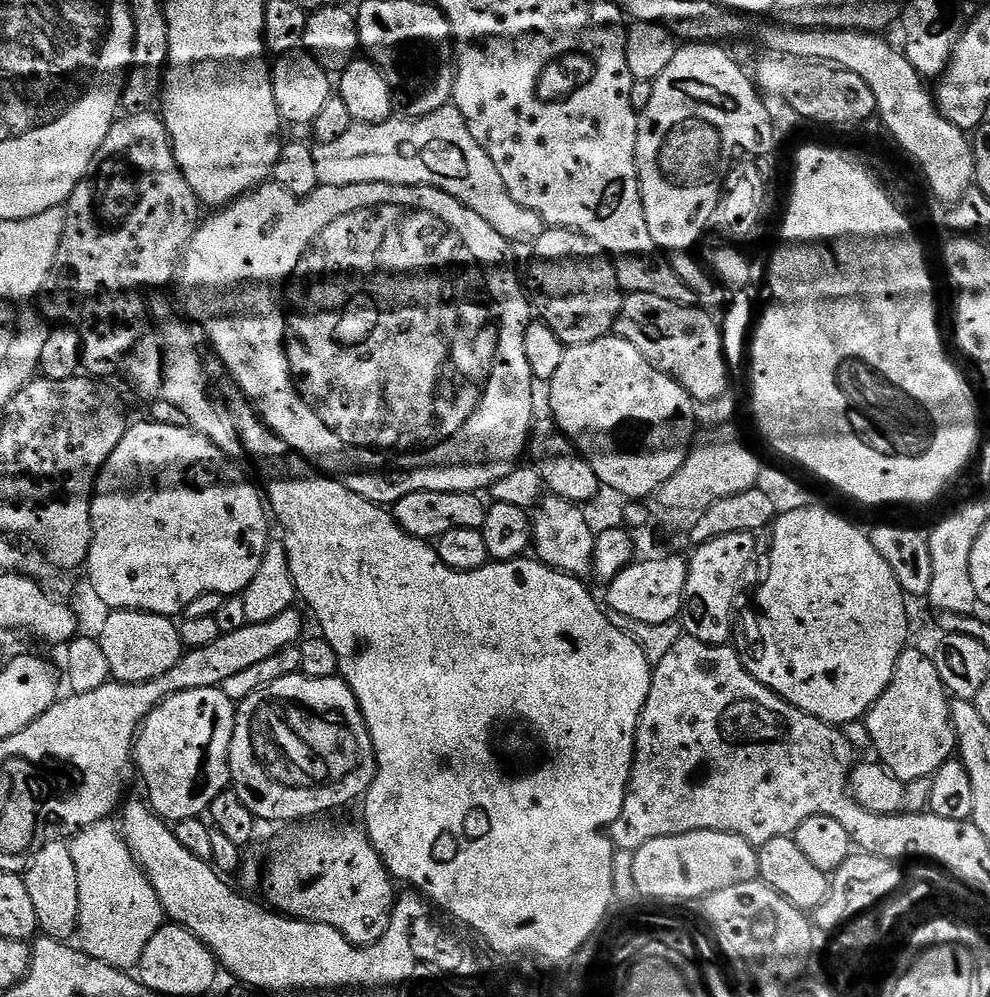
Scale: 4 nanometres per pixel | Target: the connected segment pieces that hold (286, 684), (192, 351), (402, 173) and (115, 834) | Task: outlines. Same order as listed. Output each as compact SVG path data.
M303 674L278 678L278 682L270 682L262 690L250 694L246 699L239 701L236 709L236 725L234 734L230 742L228 751L228 774L230 777L230 788L250 806L250 810L256 815L257 821L264 820L300 820L305 818L320 818L324 812L332 812L335 808L340 808L343 804L348 804L351 800L359 801L376 777L376 751L372 749L372 739L368 733L368 727L364 721L362 710L350 690L350 686L339 675L330 678L310 678Z
M156 290L146 300L146 308L151 319L153 316L158 323L164 324L162 344L166 349L166 355L164 357L164 381L160 387L162 397L171 405L178 406L178 409L186 414L187 427L193 428L198 434L202 434L207 440L214 442L214 446L218 446L218 450L222 450L222 454L226 454L230 458L243 457L245 455L244 443L240 441L240 435L234 426L227 403L223 399L215 400L211 390L208 389L208 372L204 369L203 358L200 357L201 333L195 327L185 323L183 319L176 320L175 314L172 313L172 304L164 295L163 291Z
M451 102L425 116L393 118L381 124L353 123L342 138L317 143L312 153L321 186L405 184L411 188L437 188L458 198L478 218L486 218L510 242L534 242L546 227L538 212L522 206L510 194L502 174L498 174L498 166L474 142L474 134L470 134L462 114Z
M115 819L99 820L89 828L81 828L71 837L70 843L74 854L74 870L78 870L80 951L85 952L92 960L106 962L111 968L135 969L142 958L142 950L146 950L150 943L150 938L154 938L154 934L158 934L158 930L166 923L164 907L154 886L137 862L136 855L125 842L124 834Z

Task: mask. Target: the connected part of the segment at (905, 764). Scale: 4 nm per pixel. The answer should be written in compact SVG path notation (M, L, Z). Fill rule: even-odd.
M915 646L905 648L898 658L898 666L892 675L890 686L874 702L869 710L866 723L872 739L871 747L876 748L879 763L888 768L899 780L905 782L918 778L933 777L947 760L953 759L956 747L956 731L952 725L952 706L950 693L944 687L942 678L938 674L938 666L931 655L919 652Z

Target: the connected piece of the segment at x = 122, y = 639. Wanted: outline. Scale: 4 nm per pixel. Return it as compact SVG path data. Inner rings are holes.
M112 610L107 613L108 621L104 628L108 633L99 637L102 650L106 650L106 658L110 658L113 670L120 668L148 668L156 664L157 673L169 672L182 655L179 627L169 617L155 616L149 612L126 612ZM115 628L124 628L124 636L120 632L112 632Z

